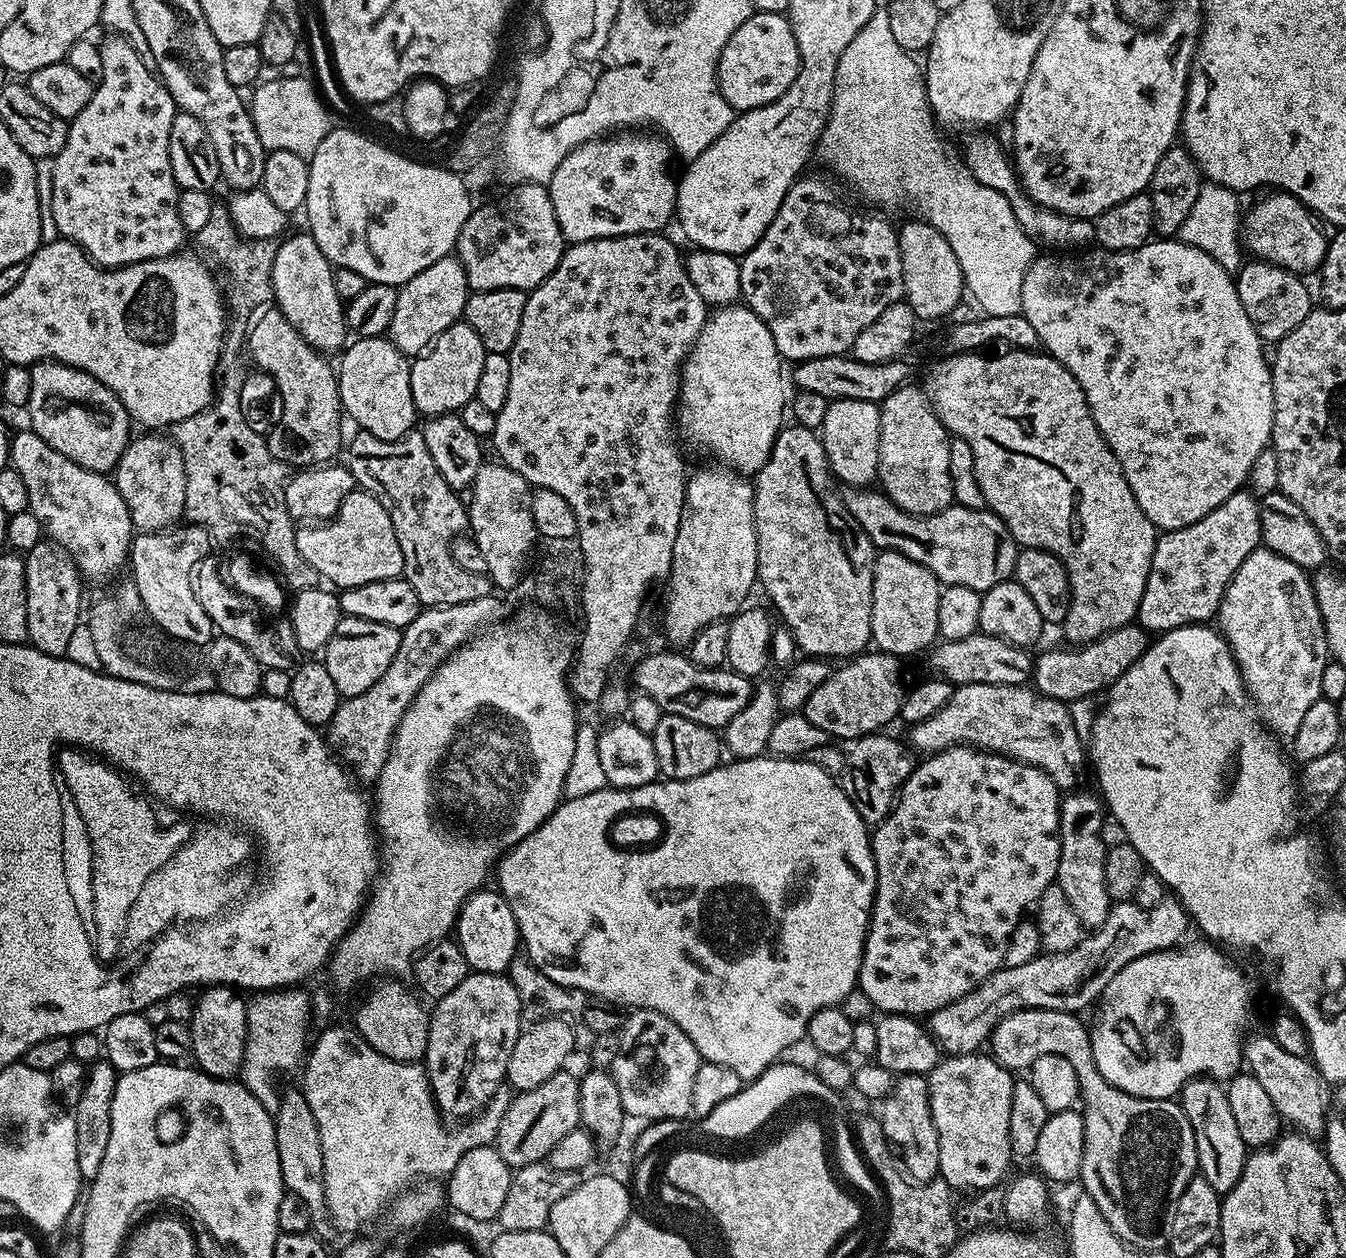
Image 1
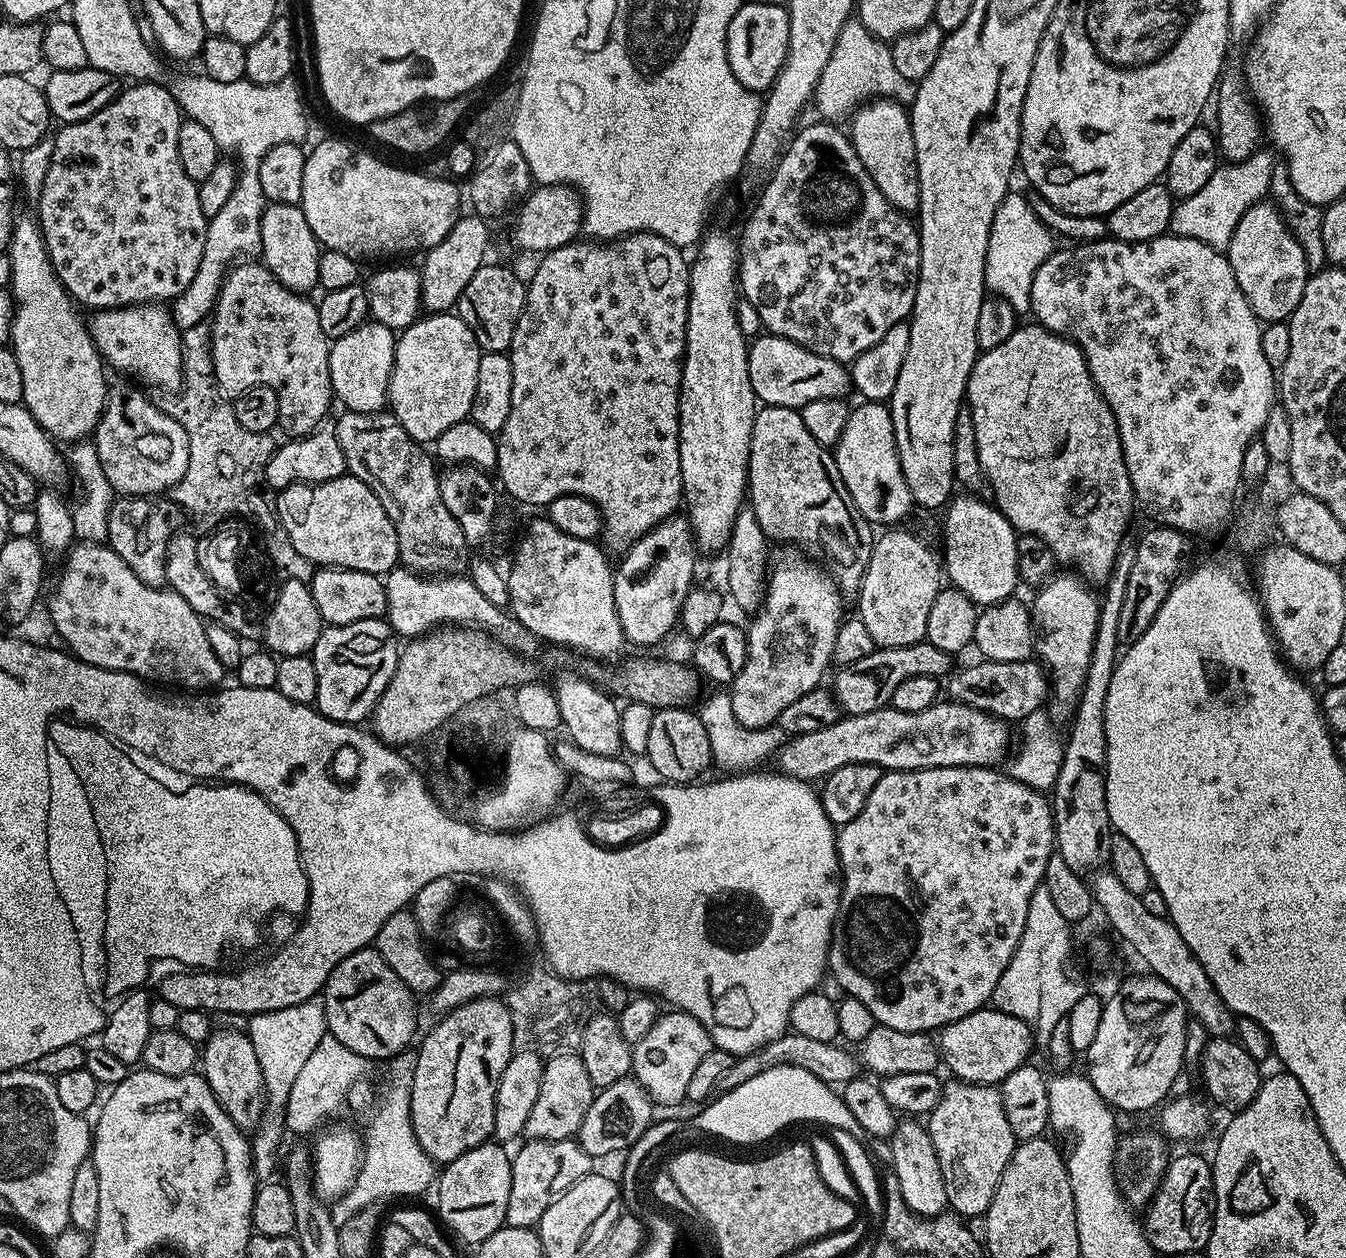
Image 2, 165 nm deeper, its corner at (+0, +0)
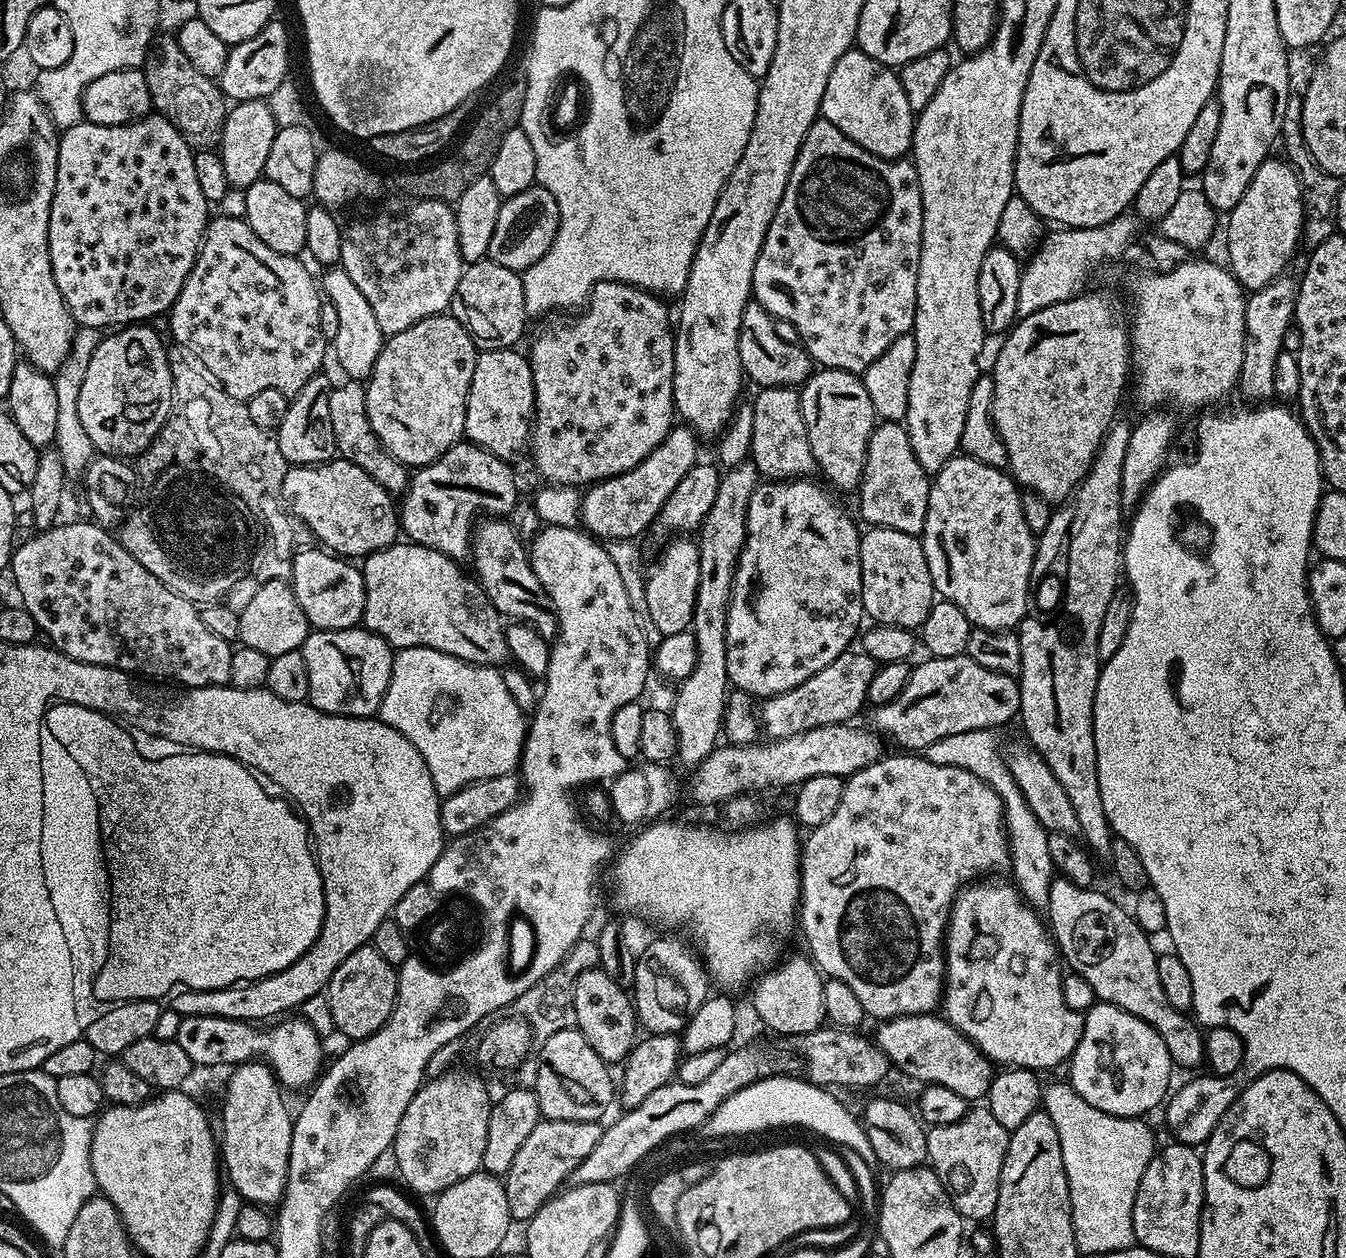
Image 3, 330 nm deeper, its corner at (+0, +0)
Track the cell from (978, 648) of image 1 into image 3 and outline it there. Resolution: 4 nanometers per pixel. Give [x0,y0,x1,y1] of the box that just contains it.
[758,650,877,741]

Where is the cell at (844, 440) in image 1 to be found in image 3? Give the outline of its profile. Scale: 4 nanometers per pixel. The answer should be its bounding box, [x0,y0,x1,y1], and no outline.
[858,422,929,537]

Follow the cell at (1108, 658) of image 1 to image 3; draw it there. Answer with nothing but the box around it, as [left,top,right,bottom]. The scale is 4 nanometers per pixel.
[874,654,1020,750]

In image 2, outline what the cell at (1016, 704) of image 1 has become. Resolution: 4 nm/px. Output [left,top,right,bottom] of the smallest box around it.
[775,702,1009,782]

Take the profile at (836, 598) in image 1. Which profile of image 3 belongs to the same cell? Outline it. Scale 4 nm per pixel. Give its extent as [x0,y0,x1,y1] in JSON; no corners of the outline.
[750,387,817,482]

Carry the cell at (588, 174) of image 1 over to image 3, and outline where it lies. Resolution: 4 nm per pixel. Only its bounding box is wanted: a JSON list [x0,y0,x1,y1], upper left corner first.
[487,186,559,273]

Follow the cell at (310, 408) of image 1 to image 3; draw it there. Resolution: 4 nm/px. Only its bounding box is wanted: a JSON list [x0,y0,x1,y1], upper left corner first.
[166,215,326,402]

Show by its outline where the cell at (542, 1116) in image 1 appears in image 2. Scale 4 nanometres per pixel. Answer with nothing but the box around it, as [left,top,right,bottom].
[524,1051,593,1140]

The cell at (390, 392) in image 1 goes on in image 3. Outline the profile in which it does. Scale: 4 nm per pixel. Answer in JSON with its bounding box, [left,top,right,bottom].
[322,266,386,381]

